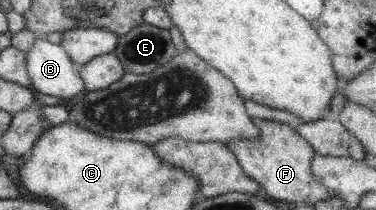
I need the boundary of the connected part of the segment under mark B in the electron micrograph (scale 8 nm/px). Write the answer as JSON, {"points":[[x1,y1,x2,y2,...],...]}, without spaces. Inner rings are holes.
{"points":[[36,38,26,53,26,70,35,94,62,100,81,95,85,89,78,74,80,68,59,43,53,44,45,38]]}

